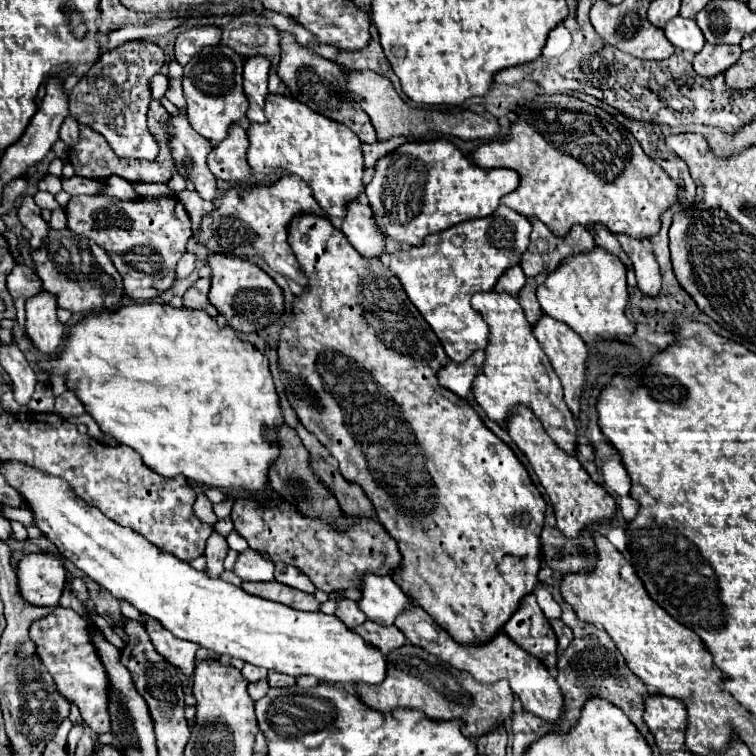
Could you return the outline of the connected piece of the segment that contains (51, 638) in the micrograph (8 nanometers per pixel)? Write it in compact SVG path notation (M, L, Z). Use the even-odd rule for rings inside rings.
M56 608L48 616L34 620L30 624L30 640L36 646L36 654L40 662L48 668L52 674L60 694L74 702L80 708L82 720L86 726L90 726L94 732L104 734L110 730L108 724L108 678L104 676L104 668L100 664L100 658L96 656L96 650L92 648L86 620L80 618L70 608Z

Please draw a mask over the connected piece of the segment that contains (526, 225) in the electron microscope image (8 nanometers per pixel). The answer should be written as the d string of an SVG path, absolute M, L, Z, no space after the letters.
M498 206L498 210L490 216L486 216L486 218L460 222L460 224L448 228L448 230L430 234L424 240L422 246L404 248L404 250L398 250L398 252L390 254L390 264L388 266L390 266L392 274L402 282L402 288L406 290L410 302L420 310L424 320L432 326L432 330L440 338L440 342L442 342L446 354L450 356L450 360L464 362L468 356L472 356L472 352L488 346L488 326L484 324L482 314L478 310L470 308L470 298L476 292L492 292L498 278L508 268L518 264L520 256L528 248L530 232L532 232L532 224L526 216L520 216L518 212L514 212L506 206Z

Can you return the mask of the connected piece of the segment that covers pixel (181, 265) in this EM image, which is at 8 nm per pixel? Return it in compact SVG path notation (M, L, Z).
M184 254L182 256L182 260L178 262L178 266L176 266L176 280L182 280L182 278L186 278L186 276L190 276L192 274L192 270L196 268L194 266L194 262L196 262L196 258L192 256L192 254Z

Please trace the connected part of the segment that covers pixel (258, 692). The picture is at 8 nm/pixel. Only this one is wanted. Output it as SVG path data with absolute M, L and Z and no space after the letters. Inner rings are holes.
M262 680L262 682L252 682L252 684L248 684L248 694L250 694L250 698L256 702L256 700L260 700L266 692L268 692L268 680Z

